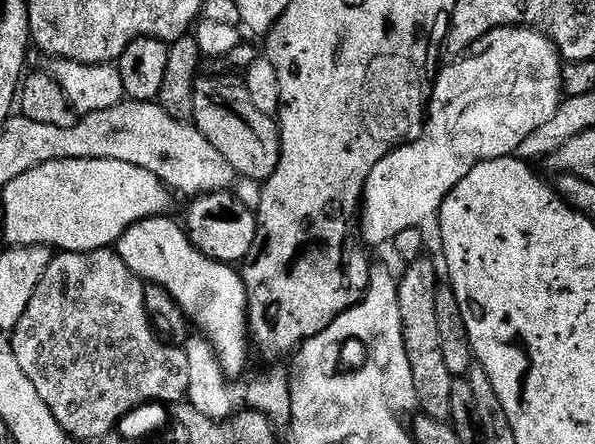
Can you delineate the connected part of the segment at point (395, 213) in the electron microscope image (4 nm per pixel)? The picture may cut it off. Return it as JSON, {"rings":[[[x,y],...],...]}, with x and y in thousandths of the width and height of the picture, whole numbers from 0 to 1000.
{"rings":[[[840,61],[820,70],[808,86],[807,104],[815,106],[815,115],[803,124],[783,122],[756,140],[761,142],[756,151],[739,153],[718,243],[718,266],[704,302],[679,331],[669,331],[644,354],[644,363],[624,381],[603,468],[605,536],[618,559],[659,550],[661,538],[681,516],[714,507],[726,484],[729,491],[739,477],[758,426],[765,426],[765,417],[771,417],[771,408],[778,408],[778,399],[785,399],[802,367],[867,351],[872,327],[892,309],[906,282],[919,282],[919,273],[933,264],[946,221],[946,135],[916,79],[908,79],[894,61]]]}

